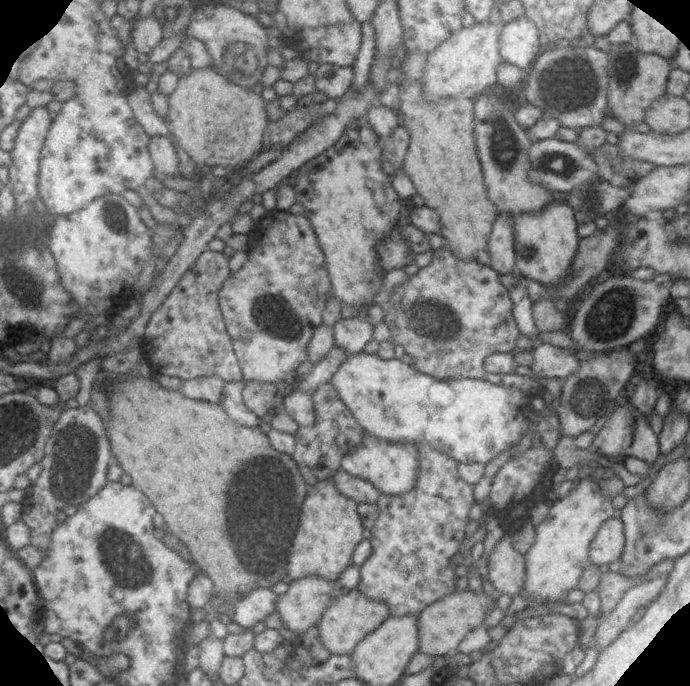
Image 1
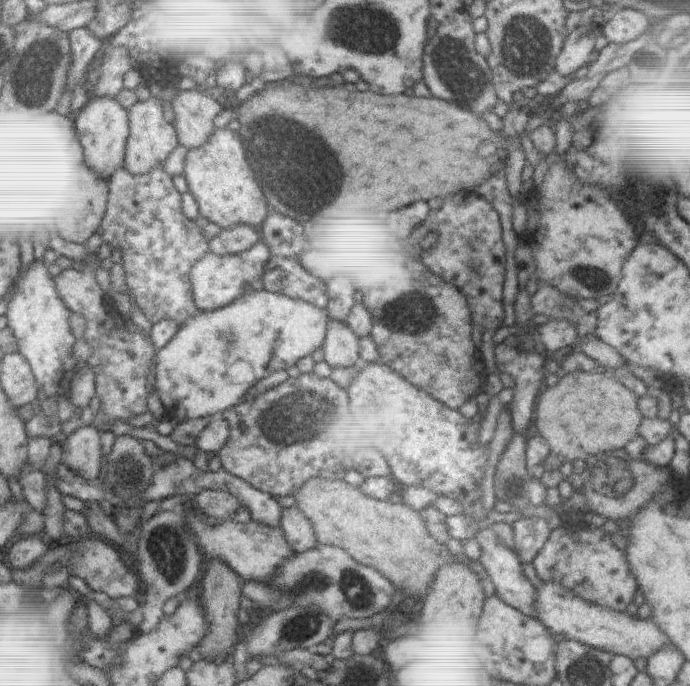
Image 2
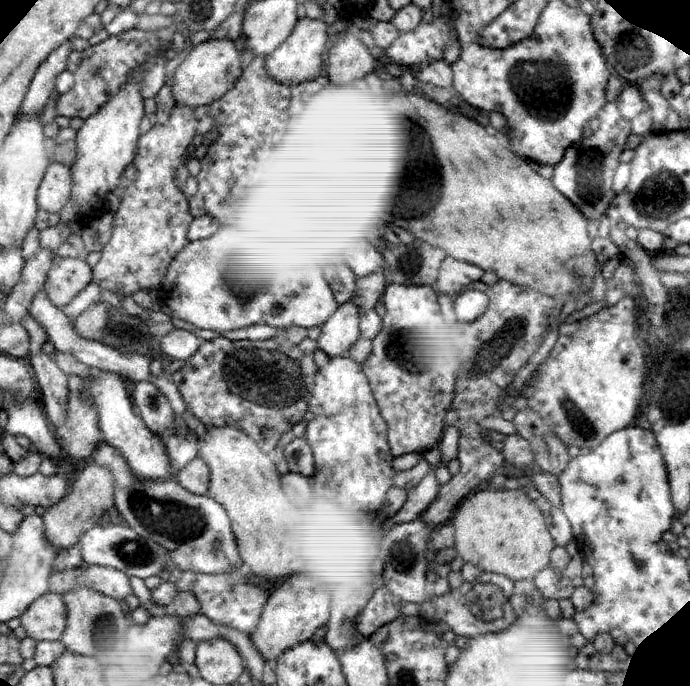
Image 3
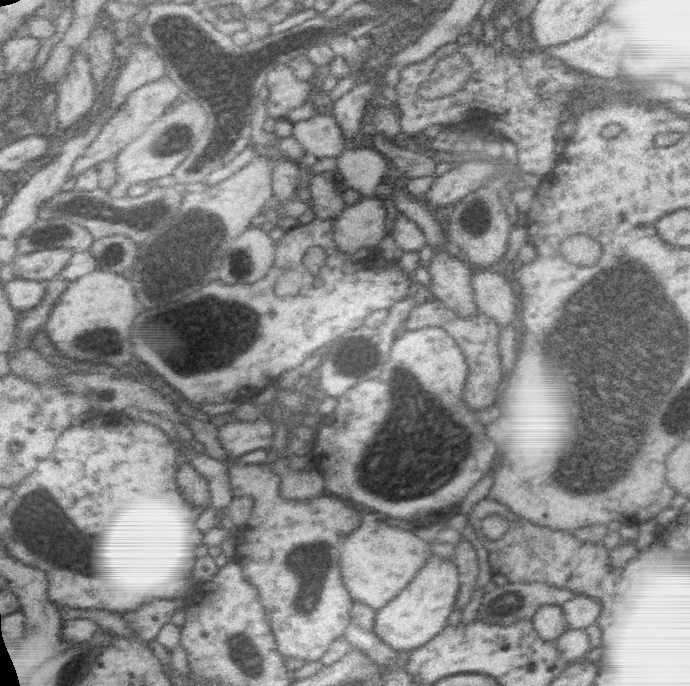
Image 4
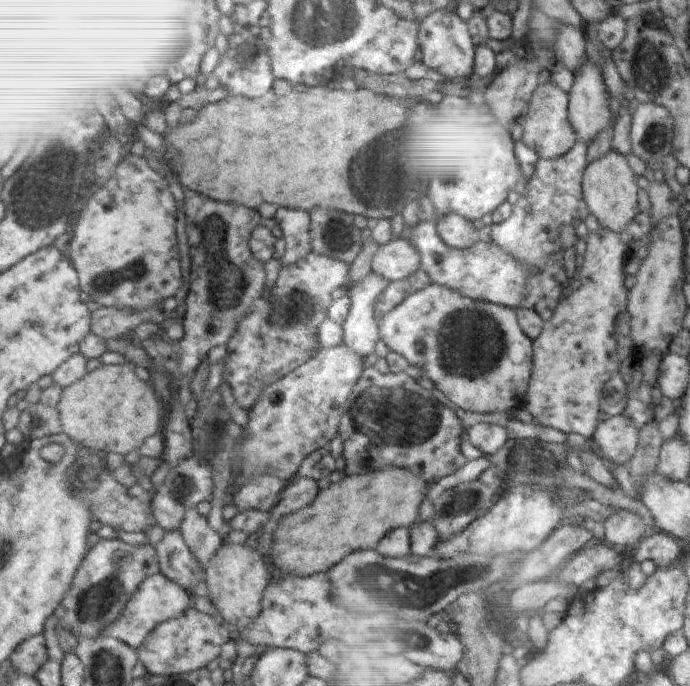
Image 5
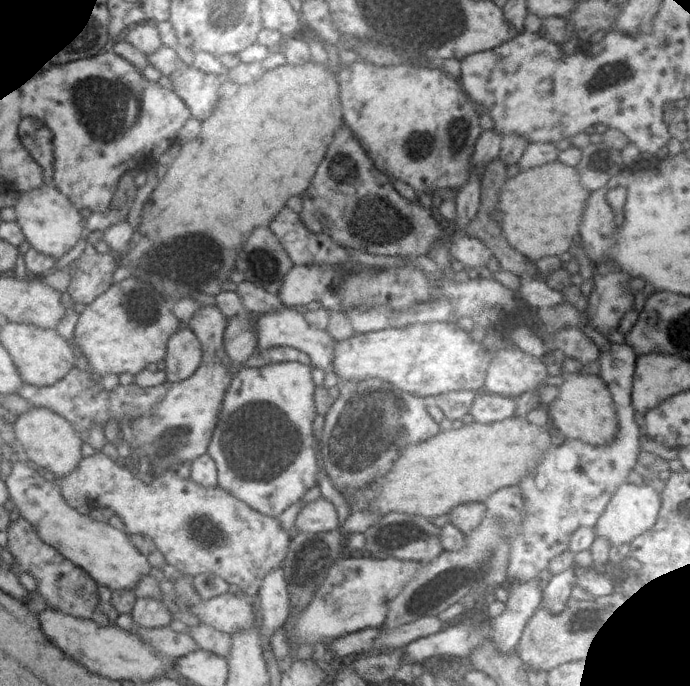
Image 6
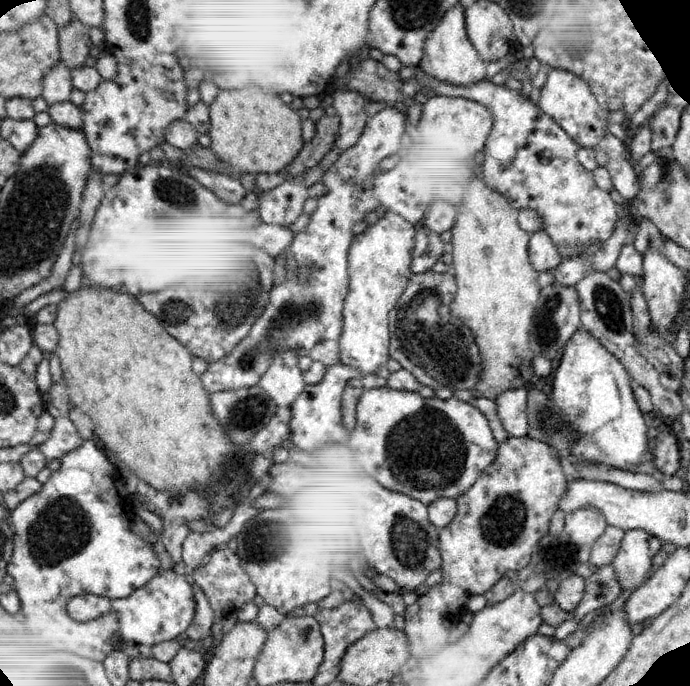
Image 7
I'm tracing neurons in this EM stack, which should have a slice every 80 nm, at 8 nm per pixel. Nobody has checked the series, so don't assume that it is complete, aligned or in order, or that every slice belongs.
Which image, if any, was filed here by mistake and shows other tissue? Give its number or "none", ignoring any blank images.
4

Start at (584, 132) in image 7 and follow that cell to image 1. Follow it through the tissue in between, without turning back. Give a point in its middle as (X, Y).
(519, 45)

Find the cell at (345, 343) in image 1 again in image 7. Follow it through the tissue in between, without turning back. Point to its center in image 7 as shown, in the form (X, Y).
(316, 418)

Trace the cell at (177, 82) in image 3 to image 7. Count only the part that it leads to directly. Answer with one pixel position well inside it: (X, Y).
(379, 654)

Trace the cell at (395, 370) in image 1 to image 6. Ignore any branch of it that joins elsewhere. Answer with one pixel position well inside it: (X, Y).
(264, 445)

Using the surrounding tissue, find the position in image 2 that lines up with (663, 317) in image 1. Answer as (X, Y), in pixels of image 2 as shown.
(131, 580)

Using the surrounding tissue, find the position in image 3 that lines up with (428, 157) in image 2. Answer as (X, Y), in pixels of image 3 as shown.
(518, 236)

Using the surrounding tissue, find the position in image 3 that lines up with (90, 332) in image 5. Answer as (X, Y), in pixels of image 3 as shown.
(561, 476)

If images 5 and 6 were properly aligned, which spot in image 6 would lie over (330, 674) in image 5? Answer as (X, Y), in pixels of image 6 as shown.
(604, 549)

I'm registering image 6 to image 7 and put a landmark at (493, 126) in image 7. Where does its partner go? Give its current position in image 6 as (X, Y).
(588, 443)

